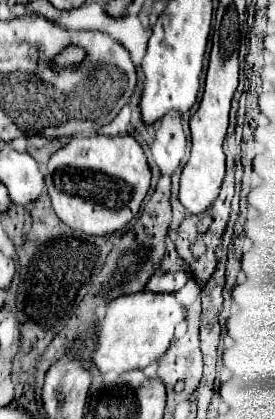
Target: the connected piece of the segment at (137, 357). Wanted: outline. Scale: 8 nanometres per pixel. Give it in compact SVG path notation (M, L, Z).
M139 291L113 299L105 309L105 317L99 321L99 339L93 353L95 367L103 375L145 369L165 355L175 339L175 325L181 321L185 321L185 307L177 301L175 293Z

